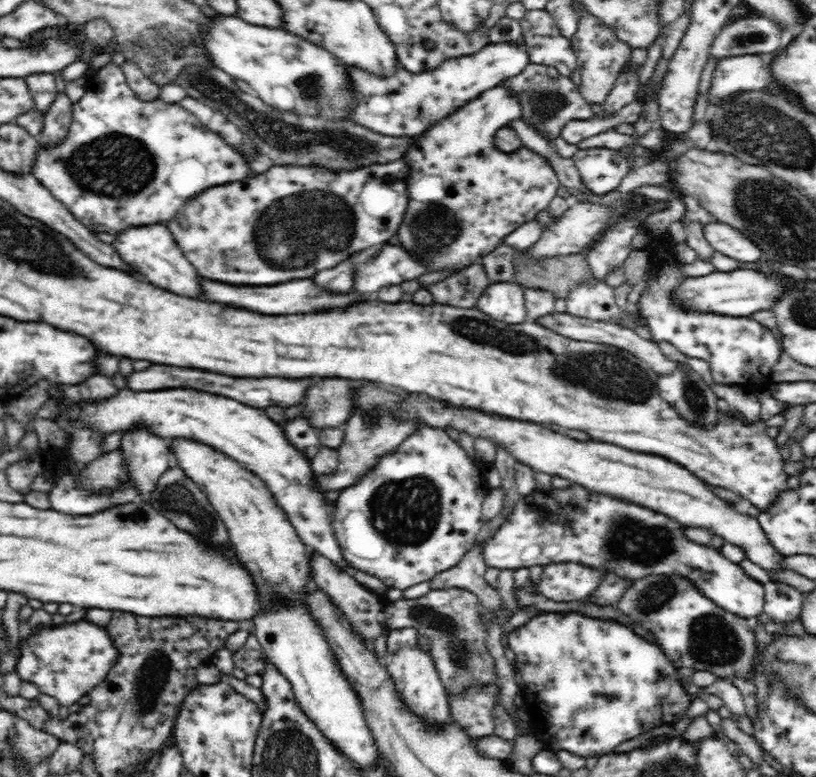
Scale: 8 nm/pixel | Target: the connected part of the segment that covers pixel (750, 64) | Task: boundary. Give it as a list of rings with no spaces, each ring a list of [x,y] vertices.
[[[746,54],[746,56],[734,56],[734,58],[724,58],[714,72],[714,92],[718,98],[726,96],[736,96],[738,92],[752,92],[752,90],[762,90],[770,84],[770,62],[764,62],[764,56],[760,54]]]

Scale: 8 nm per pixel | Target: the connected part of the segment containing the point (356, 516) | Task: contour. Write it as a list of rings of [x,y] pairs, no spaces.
[[[432,426],[420,428],[409,439],[404,440],[398,448],[381,456],[380,460],[370,469],[370,472],[361,476],[352,486],[340,491],[340,497],[335,502],[335,511],[338,512],[338,516],[333,516],[333,531],[338,544],[342,544],[342,556],[345,556],[345,559],[356,570],[366,572],[374,578],[379,578],[387,587],[400,588],[402,591],[414,586],[414,584],[420,584],[420,582],[430,582],[439,572],[454,568],[473,547],[477,541],[478,533],[485,524],[482,520],[481,508],[490,489],[486,482],[482,480],[483,469],[484,465],[481,460],[477,457],[471,458],[471,456],[468,456],[461,445],[458,445],[456,441],[448,436],[446,430]]]

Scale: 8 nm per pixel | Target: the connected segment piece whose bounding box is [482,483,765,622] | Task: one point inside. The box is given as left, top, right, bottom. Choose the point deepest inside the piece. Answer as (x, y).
(634, 542)

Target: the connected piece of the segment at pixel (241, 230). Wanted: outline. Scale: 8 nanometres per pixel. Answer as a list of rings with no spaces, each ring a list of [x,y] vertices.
[[[405,156],[389,164],[344,172],[332,172],[318,166],[272,166],[264,174],[202,191],[201,195],[182,206],[178,216],[166,221],[165,225],[173,233],[182,252],[186,252],[190,264],[194,264],[198,274],[204,278],[254,286],[310,278],[370,246],[386,244],[397,234],[409,201],[406,188],[409,170]]]

